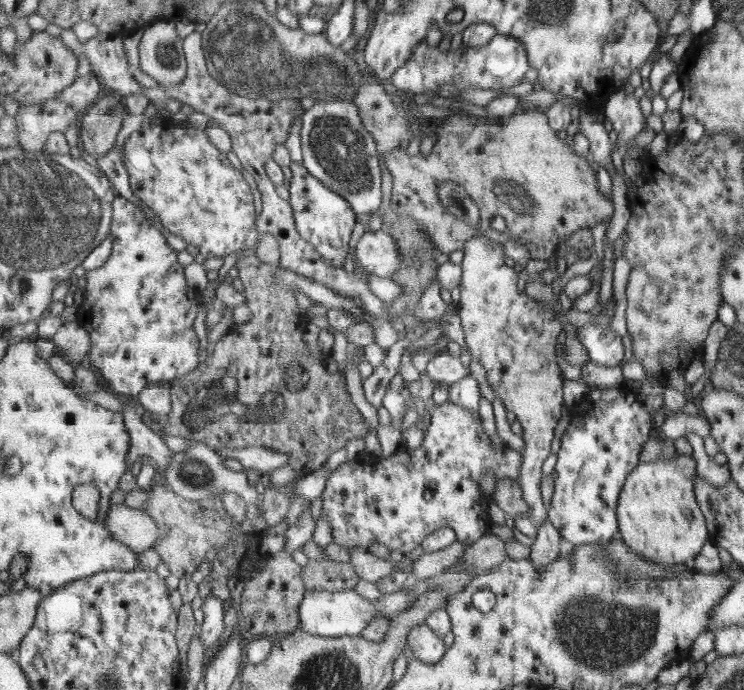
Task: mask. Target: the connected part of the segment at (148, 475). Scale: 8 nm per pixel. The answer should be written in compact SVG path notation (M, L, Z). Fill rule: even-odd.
M123 394L118 395L122 397L122 401L126 399L124 401L124 420L126 420L130 438L132 438L126 463L132 469L138 458L146 459L136 477L136 483L142 491L150 492L155 485L152 478L156 467L161 472L165 472L176 452L172 452L172 448L166 444L162 434L154 433L144 424L141 418L143 414L138 413L138 409L136 410L136 407L131 403L131 398L127 398Z

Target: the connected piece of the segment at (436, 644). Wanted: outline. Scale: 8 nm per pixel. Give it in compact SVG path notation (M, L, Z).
M419 624L410 633L409 645L415 658L422 659L428 664L438 664L449 651L444 637L441 637L428 624Z

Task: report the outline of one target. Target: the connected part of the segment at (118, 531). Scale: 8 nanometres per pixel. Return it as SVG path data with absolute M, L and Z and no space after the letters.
M124 503L114 504L110 509L108 525L113 536L138 553L154 549L162 542L161 525L155 517Z

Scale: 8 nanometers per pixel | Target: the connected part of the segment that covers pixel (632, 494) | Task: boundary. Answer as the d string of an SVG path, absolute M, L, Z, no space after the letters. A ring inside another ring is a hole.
M676 454L673 458L641 463L629 476L618 509L620 536L642 560L662 567L690 566L692 560L701 554L708 540L708 530L694 492L696 467L692 455Z

